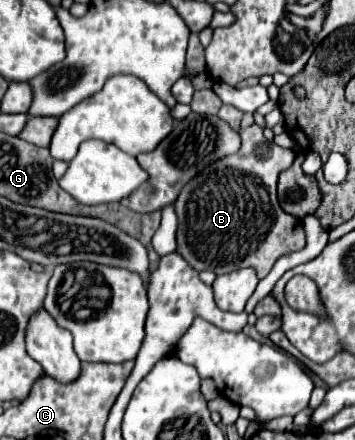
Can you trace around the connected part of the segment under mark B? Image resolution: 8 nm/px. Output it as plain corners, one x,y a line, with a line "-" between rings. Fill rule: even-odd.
222,106
218,116
240,134
242,146
236,154
206,166
180,190
174,202
178,216
176,252
198,272
212,270
220,276
240,268
254,268
258,278
264,278
282,254
306,246
302,222
286,214
276,198
278,174
292,166
296,156
292,150
268,140
256,123
250,128
240,128
240,110

